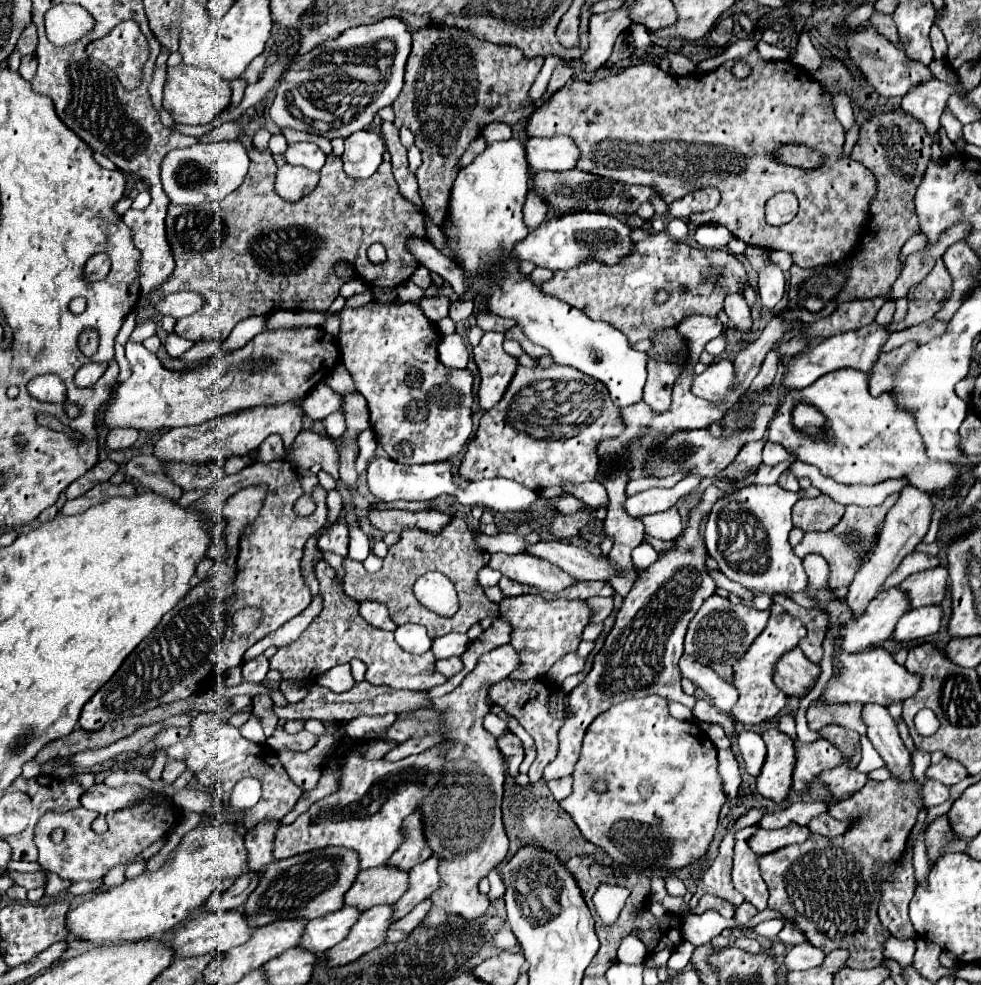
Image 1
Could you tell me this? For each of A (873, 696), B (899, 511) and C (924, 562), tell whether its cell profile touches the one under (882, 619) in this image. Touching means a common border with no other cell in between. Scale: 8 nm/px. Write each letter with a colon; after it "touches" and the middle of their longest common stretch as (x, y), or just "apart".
A: touches (861, 649)
B: touches (865, 609)
C: touches (888, 588)

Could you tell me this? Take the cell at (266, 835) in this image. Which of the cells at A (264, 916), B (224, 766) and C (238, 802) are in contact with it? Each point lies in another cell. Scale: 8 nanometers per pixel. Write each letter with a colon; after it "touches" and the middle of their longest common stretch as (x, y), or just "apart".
A: touches (267, 865)
B: touches (265, 820)
C: apart

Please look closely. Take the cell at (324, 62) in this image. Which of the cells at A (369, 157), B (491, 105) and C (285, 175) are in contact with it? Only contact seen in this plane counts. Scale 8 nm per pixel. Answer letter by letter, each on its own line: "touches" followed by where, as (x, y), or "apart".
A: touches (355, 131)
B: touches (405, 69)
C: apart

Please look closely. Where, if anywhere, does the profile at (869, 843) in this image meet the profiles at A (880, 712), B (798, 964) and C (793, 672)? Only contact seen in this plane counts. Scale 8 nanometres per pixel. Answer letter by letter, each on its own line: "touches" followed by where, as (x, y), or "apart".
A: touches (903, 781)
B: touches (815, 946)
C: apart

